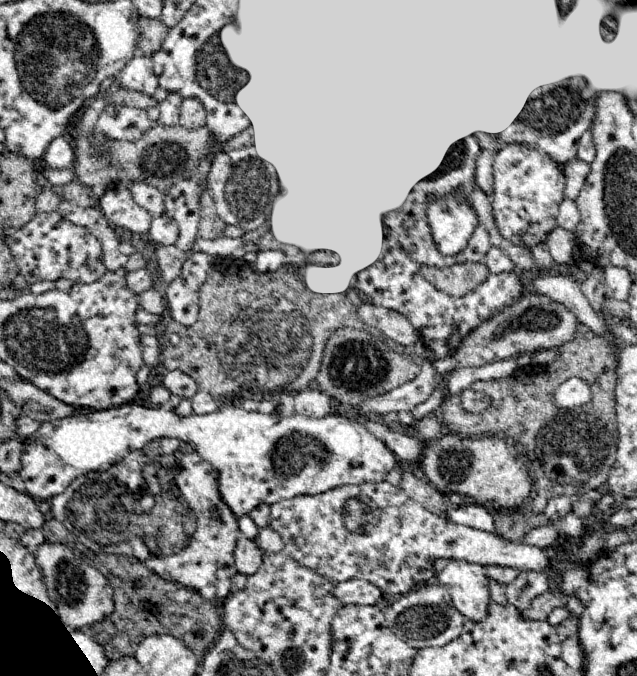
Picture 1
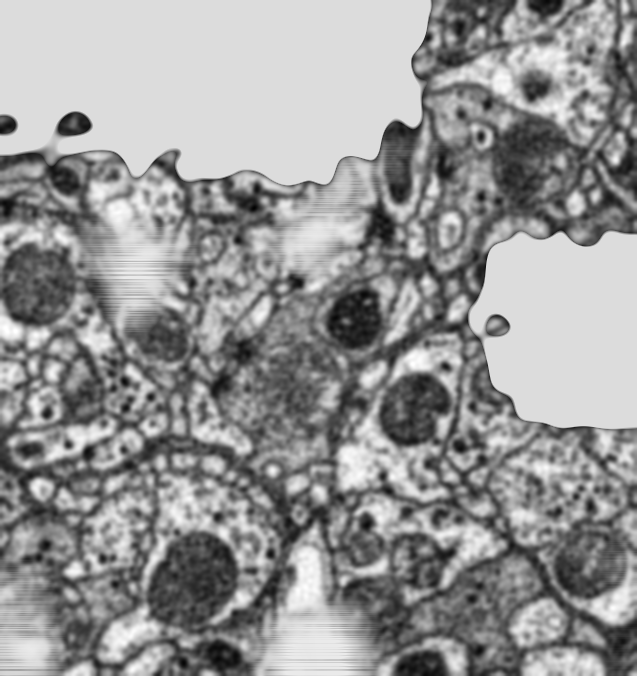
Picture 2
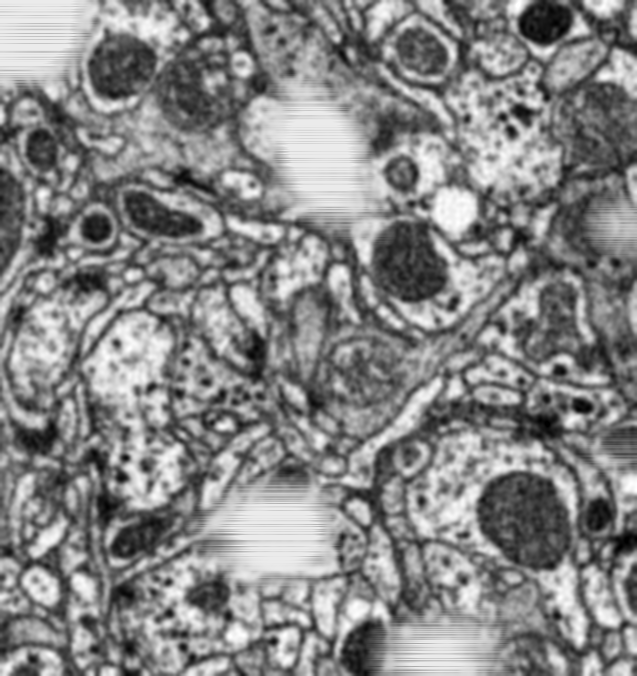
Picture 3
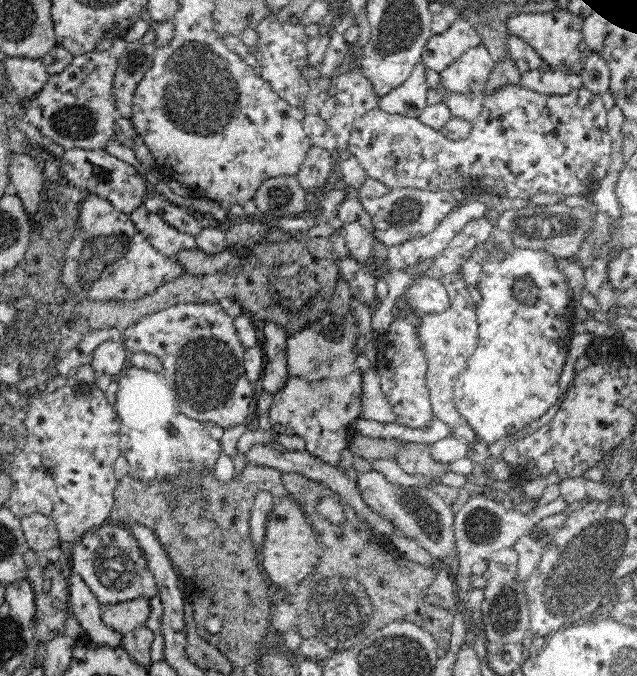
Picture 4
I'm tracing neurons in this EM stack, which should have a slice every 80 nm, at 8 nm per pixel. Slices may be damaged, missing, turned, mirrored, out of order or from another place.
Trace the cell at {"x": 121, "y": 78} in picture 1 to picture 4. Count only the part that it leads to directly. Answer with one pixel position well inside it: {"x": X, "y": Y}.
{"x": 470, "y": 72}

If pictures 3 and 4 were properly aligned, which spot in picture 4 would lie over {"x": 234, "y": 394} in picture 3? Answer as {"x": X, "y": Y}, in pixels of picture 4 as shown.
{"x": 418, "y": 319}

